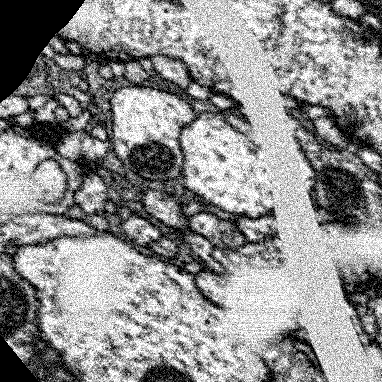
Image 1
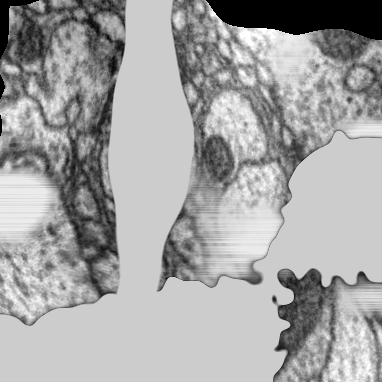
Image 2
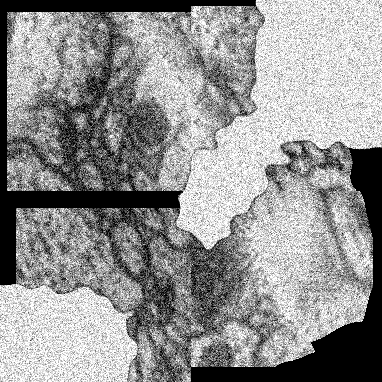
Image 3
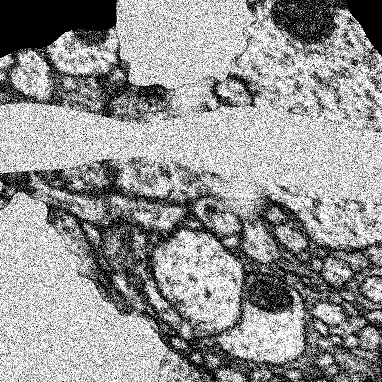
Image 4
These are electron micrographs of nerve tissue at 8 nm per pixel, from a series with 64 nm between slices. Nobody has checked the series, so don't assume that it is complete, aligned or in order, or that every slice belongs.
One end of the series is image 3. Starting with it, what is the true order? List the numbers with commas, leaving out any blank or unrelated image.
3, 2, 1, 4

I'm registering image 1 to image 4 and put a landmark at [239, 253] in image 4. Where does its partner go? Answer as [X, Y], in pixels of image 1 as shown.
[191, 193]

